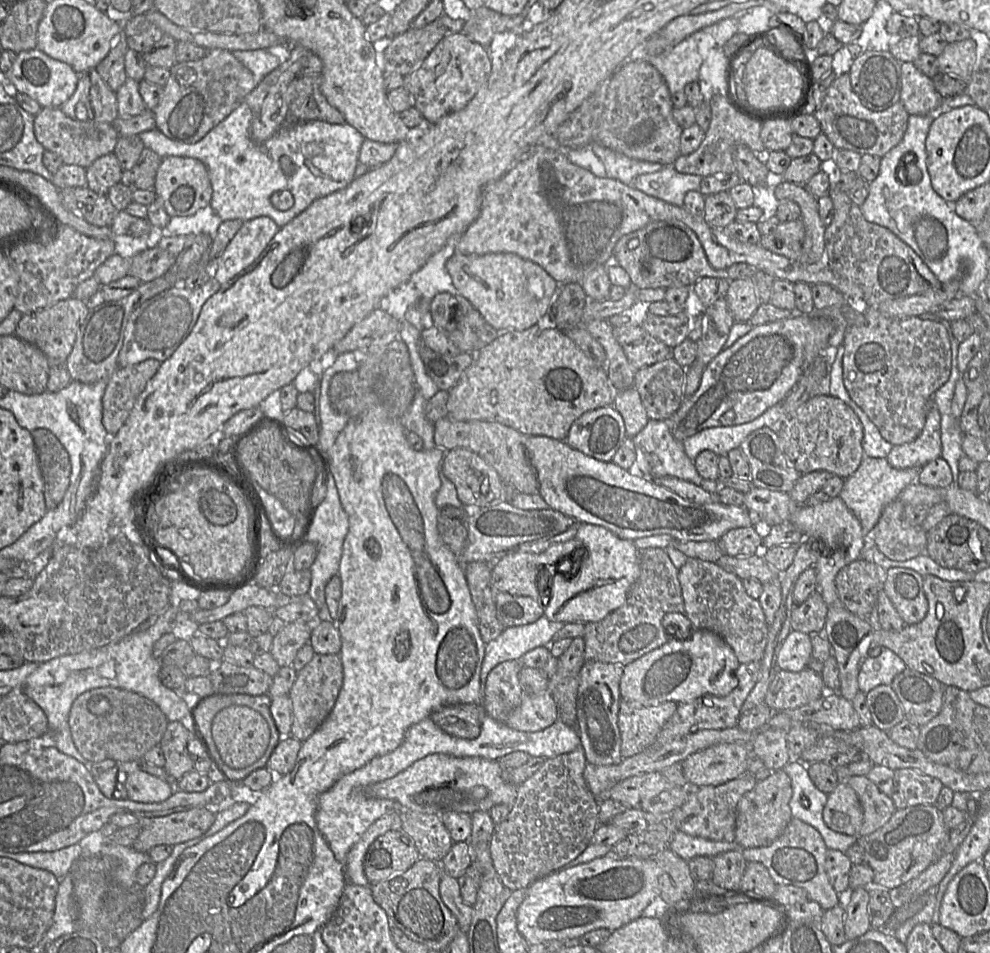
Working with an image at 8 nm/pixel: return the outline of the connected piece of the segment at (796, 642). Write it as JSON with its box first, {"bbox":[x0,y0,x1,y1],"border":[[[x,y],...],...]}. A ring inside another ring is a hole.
{"bbox":[777,630,811,672],"border":[[[792,630],[786,637],[777,656],[778,669],[799,672],[808,667],[811,653],[810,635]]]}

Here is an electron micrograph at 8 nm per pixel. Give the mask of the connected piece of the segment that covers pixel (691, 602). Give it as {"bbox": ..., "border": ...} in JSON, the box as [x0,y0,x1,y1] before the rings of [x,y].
{"bbox":[678,557,768,664],"border":[[[688,557],[678,570],[685,615],[694,629],[712,631],[732,648],[740,664],[760,661],[767,644],[768,625],[758,599],[750,597],[742,580],[716,562]]]}

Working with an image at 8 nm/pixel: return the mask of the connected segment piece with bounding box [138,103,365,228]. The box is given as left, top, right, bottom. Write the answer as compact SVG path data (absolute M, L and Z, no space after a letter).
M241 103L226 119L196 143L172 140L157 128L142 132L138 136L146 148L157 153L162 159L169 156L190 157L205 164L213 189L210 205L222 221L245 222L266 216L281 228L306 210L315 200L344 189L355 178L354 173L365 138L353 126L347 123L308 121L294 126L282 126L271 138L256 144L250 137L251 120L250 108L245 103Z

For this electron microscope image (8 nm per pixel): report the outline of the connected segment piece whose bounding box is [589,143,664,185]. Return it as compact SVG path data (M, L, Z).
M599 143L589 146L604 164L607 177L626 185L631 185L633 180L642 174L657 172L664 167L660 163L630 158Z

